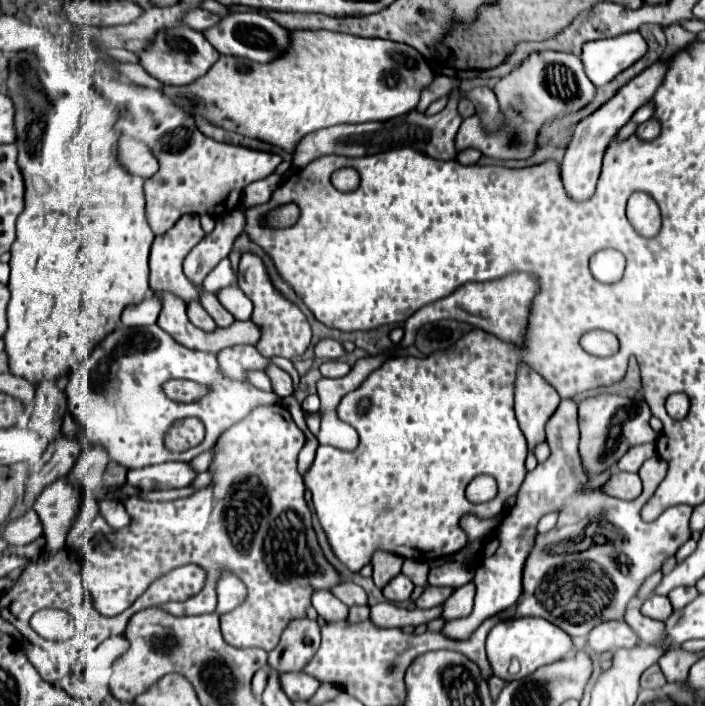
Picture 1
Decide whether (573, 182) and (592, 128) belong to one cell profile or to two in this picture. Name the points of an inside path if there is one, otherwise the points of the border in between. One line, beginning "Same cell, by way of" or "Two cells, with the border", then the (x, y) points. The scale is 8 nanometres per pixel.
Same cell, by way of (584, 155)

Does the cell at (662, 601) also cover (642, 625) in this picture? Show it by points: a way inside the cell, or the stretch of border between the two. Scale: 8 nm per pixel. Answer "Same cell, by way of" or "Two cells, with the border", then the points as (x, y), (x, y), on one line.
Two cells, with the border (639, 606), (639, 609), (645, 615), (648, 615), (653, 619), (663, 621)

